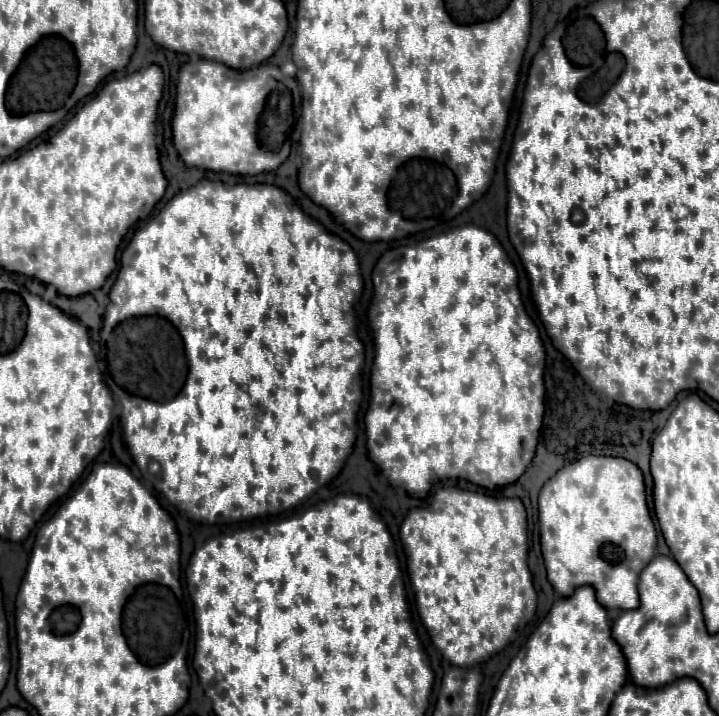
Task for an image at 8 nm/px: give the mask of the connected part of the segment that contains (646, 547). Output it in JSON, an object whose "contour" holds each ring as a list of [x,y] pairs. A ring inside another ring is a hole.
{"contour":[[[584,456],[580,460],[574,460],[572,464],[564,466],[562,470],[558,470],[540,490],[540,498],[538,498],[538,512],[540,512],[540,544],[542,544],[542,556],[544,556],[544,564],[546,564],[546,572],[548,572],[548,580],[554,586],[554,590],[562,596],[570,596],[578,586],[590,584],[596,588],[596,596],[598,602],[604,608],[618,608],[618,610],[632,610],[640,604],[640,596],[638,596],[638,576],[642,572],[642,568],[652,560],[654,550],[656,550],[656,528],[648,510],[648,502],[646,502],[646,486],[644,486],[644,476],[640,472],[640,468],[624,458],[614,458],[614,456]]]}

